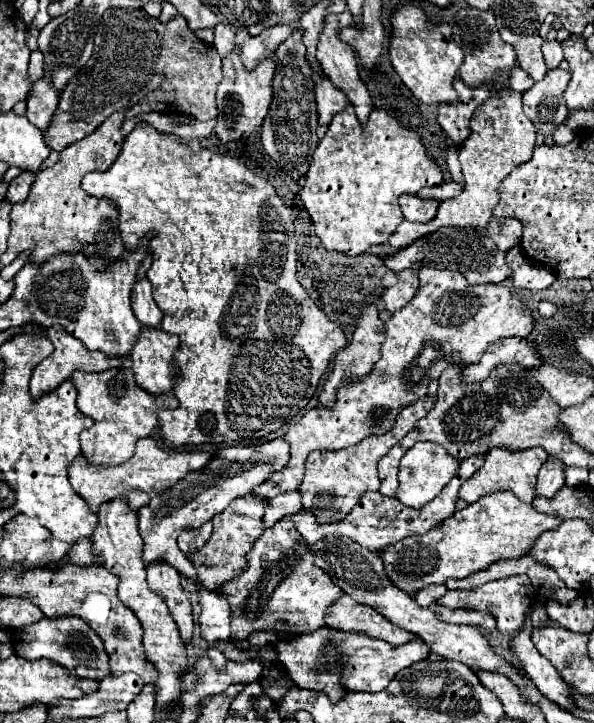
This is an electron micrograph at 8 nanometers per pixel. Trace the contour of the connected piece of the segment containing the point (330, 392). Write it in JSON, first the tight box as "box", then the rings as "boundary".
{"box":[320,304,384,406],"boundary":[[[370,304],[364,314],[360,316],[358,320],[358,326],[352,334],[352,340],[346,348],[342,348],[336,358],[334,358],[334,366],[332,366],[332,372],[324,384],[324,390],[320,392],[320,404],[326,404],[330,406],[332,400],[334,400],[334,392],[336,388],[344,382],[344,380],[358,380],[362,378],[364,374],[368,374],[372,370],[372,366],[380,360],[380,348],[384,344],[384,322],[378,318],[378,310],[374,304]]]}

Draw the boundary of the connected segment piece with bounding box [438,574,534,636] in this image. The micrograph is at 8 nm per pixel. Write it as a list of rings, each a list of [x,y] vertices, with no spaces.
[[[520,574],[520,576],[508,576],[508,578],[494,580],[494,582],[486,582],[484,586],[478,586],[472,590],[448,590],[438,600],[438,604],[446,606],[446,608],[470,608],[470,610],[492,614],[496,620],[498,632],[512,636],[512,634],[518,634],[520,628],[524,628],[526,610],[530,608],[532,598],[534,598],[534,588],[532,588],[528,576]]]

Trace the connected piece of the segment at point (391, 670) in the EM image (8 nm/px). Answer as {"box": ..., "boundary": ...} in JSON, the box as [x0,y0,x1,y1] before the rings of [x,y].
{"box":[324,630,430,692],"boundary":[[[332,630],[332,634],[332,640],[324,648],[324,670],[340,668],[340,684],[350,692],[380,692],[402,668],[424,660],[430,654],[430,648],[420,638],[404,646],[392,646],[384,640],[372,640],[372,636],[364,636],[364,632],[352,634]]]}

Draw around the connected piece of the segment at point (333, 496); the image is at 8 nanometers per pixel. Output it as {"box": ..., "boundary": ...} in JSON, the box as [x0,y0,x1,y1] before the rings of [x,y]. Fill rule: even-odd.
{"box":[300,398,434,522],"boundary":[[[422,398],[422,400],[406,406],[404,412],[398,414],[394,428],[382,436],[368,436],[356,446],[334,450],[334,452],[312,452],[308,456],[306,476],[300,486],[302,506],[306,510],[314,510],[318,522],[336,522],[336,520],[344,518],[346,512],[350,512],[354,508],[354,504],[360,502],[364,492],[380,488],[380,480],[378,480],[378,472],[376,472],[378,460],[382,456],[386,456],[388,450],[394,444],[398,444],[400,438],[404,438],[422,416],[426,416],[430,412],[432,406],[434,406],[432,400]]]}

